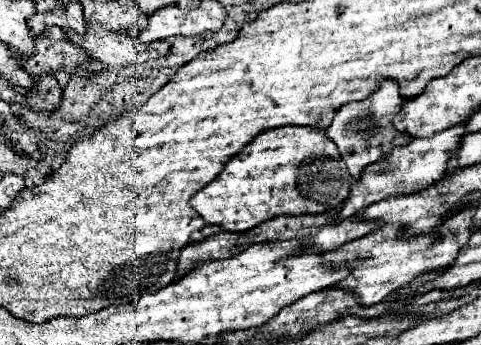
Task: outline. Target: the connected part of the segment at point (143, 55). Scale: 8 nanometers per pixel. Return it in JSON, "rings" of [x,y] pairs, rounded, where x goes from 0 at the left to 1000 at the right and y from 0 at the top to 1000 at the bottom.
{"rings":[[[193,64],[193,75],[181,75],[177,99],[160,99],[152,87],[139,87],[139,110],[173,139],[193,174],[222,180],[227,191],[264,191],[264,186],[293,186],[314,168],[339,162],[351,145],[351,128],[343,116],[335,122],[293,122],[289,110],[268,110],[252,104],[252,93],[239,87],[218,87],[222,99],[214,104],[214,75],[206,64]]]}

